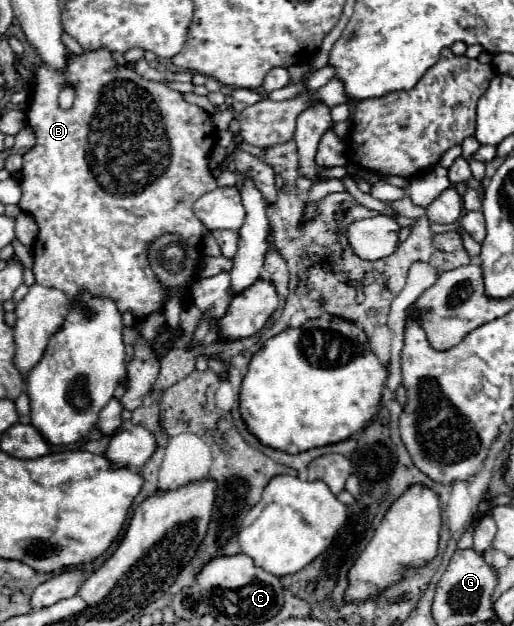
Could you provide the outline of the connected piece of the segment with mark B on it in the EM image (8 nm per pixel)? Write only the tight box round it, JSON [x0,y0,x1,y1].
[18,47,216,321]

